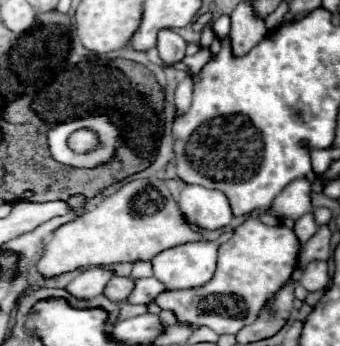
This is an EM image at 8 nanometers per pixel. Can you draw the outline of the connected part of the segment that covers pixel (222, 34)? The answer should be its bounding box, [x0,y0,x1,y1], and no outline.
[212,16,230,40]

